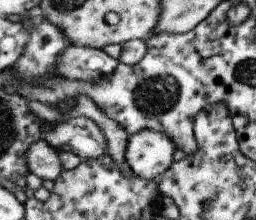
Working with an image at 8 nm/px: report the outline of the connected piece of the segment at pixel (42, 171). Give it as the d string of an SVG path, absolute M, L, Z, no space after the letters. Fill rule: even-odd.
M44 140L30 144L26 150L26 168L29 174L42 180L54 181L62 171L57 152L50 148Z

